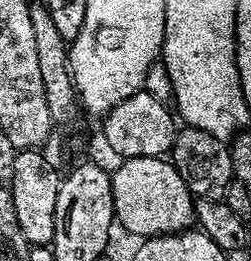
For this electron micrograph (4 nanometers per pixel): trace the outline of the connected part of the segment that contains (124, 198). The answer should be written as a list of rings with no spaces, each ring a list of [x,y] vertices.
[[[166,157],[161,158],[129,158],[118,163],[120,166],[111,174],[113,188],[113,204],[118,225],[124,226],[131,234],[140,234],[140,239],[155,238],[159,234],[178,234],[195,222],[195,198],[189,192],[185,180],[171,165]]]

